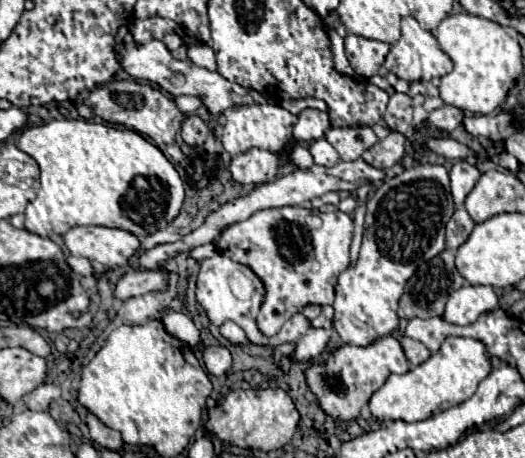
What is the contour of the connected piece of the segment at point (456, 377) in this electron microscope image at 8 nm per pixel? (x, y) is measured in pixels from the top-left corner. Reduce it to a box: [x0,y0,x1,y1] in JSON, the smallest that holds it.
[369,337,493,421]

